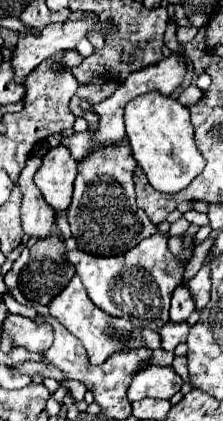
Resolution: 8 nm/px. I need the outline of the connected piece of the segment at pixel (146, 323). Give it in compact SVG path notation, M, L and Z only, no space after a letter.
M151 234L133 250L121 256L91 256L81 250L67 252L67 260L77 268L77 274L89 298L107 314L127 318L137 328L161 330L169 322L169 300L173 290L183 282L185 262L167 248L167 234Z

